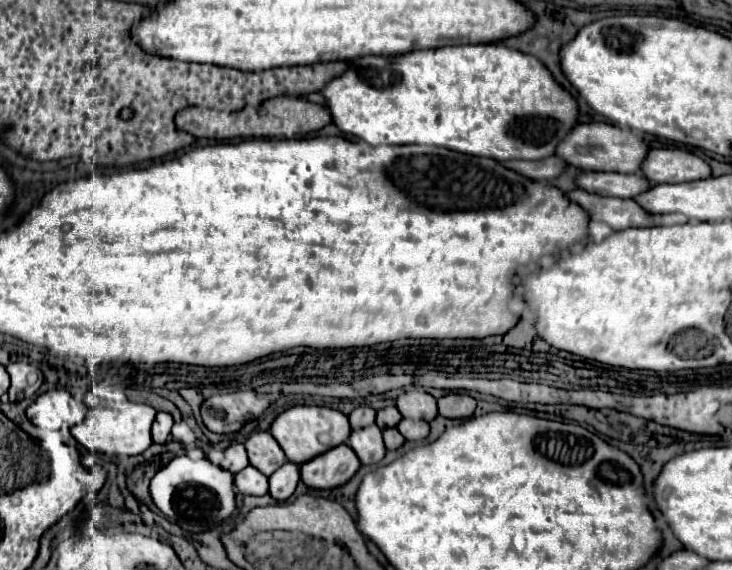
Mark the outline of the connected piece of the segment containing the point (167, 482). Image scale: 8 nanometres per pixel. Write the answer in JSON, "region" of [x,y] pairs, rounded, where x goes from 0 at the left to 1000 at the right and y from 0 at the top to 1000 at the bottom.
{"region":[[[240,800],[208,839],[205,867],[216,895],[227,902],[232,916],[249,923],[254,933],[270,937],[292,926],[298,916],[320,902],[322,867],[317,853],[320,832],[290,814],[287,807],[262,807],[257,800]]]}

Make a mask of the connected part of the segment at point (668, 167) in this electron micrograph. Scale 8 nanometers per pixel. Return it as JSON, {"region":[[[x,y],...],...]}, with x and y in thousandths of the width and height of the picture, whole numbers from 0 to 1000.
{"region":[[[929,260],[888,263],[877,288],[880,309],[896,326],[904,319],[943,319],[973,309],[973,295],[956,274]]]}

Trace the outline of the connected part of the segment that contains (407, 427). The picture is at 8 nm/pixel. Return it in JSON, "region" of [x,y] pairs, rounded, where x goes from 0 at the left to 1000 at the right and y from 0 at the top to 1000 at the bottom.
{"region":[[[552,733],[541,751],[544,751],[544,758],[546,758],[555,772],[563,772],[563,775],[579,772],[579,768],[587,761],[587,747],[585,747],[585,740],[579,740],[579,737]]]}

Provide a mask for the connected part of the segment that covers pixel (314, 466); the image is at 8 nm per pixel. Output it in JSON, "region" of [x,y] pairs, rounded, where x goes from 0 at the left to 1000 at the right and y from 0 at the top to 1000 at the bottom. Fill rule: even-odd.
{"region":[[[464,779],[423,811],[410,818],[413,846],[429,860],[454,860],[473,849],[492,821],[492,807],[484,789],[473,779]],[[470,818],[473,825],[464,825]]]}

